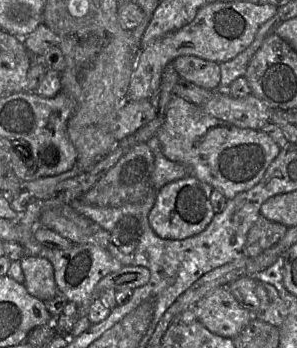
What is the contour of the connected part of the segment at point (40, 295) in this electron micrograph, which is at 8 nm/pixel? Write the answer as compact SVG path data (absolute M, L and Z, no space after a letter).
M23 256L20 263L24 274L24 286L29 294L44 302L58 295L54 268L48 259Z

